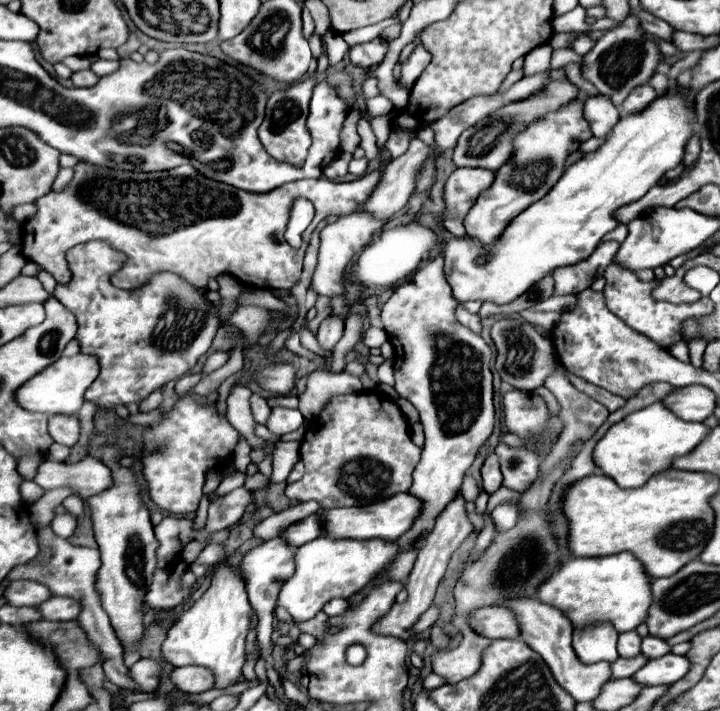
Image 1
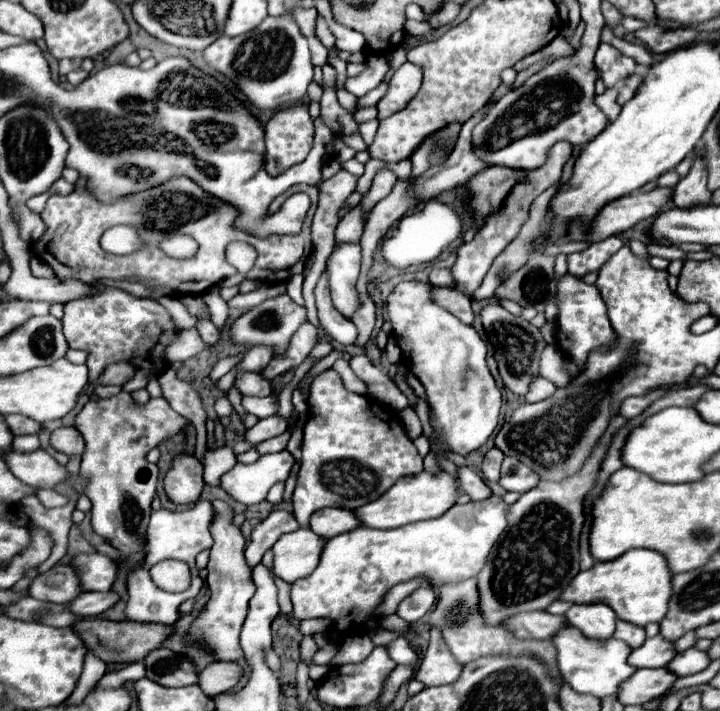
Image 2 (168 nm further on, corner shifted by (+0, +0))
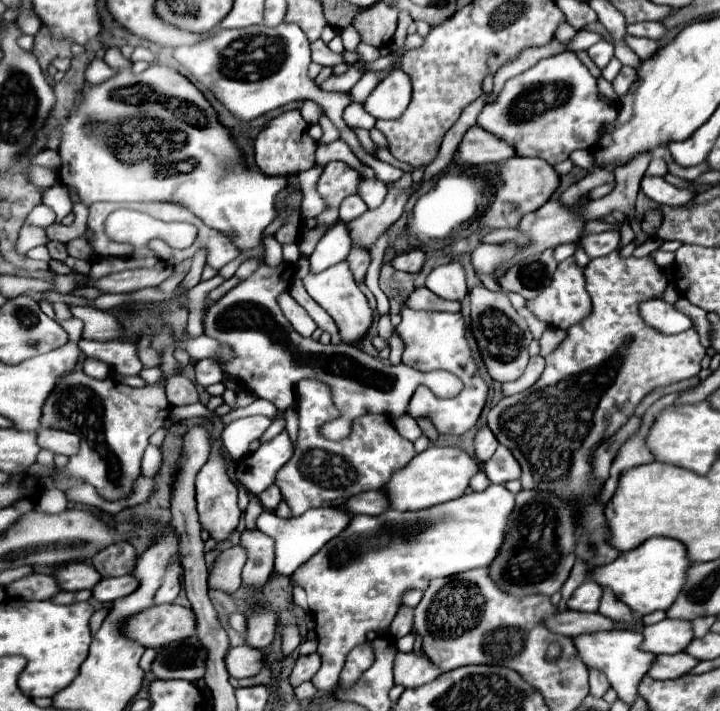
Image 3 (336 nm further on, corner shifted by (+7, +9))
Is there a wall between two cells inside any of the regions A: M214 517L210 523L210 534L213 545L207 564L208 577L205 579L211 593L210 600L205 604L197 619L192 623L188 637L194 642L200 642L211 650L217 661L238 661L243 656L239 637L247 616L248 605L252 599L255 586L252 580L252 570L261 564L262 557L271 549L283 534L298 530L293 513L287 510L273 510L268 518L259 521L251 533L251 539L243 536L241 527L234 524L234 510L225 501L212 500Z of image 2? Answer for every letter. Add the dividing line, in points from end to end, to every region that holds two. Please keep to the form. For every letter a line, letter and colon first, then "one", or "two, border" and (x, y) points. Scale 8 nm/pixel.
A: two, border (248, 540), (244, 547), (244, 559), (252, 568)

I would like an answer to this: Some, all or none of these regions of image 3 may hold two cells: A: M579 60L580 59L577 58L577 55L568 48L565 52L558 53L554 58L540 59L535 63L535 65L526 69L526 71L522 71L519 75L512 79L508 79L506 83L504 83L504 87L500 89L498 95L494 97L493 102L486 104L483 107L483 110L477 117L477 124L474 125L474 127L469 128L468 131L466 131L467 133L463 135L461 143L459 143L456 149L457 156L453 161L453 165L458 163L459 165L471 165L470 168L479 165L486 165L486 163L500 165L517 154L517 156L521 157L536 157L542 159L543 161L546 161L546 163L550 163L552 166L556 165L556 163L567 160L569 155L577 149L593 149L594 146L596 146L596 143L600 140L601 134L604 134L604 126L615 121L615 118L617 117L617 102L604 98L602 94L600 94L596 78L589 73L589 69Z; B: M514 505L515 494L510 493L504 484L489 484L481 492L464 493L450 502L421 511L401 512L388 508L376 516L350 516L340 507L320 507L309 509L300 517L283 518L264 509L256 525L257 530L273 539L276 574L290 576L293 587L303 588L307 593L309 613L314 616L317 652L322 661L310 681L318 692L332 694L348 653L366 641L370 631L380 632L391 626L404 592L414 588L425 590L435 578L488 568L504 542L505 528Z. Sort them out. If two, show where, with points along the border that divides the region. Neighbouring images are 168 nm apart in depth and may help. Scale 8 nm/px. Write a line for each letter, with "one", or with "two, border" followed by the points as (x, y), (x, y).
A: two, border (476, 125), (503, 139), (516, 153)
B: two, border (352, 516), (344, 529), (301, 564), (290, 576)

